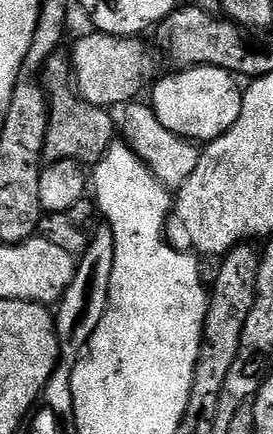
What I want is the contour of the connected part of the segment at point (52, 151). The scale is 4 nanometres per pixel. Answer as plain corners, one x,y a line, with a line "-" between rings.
57,51
43,66
43,83
51,101
49,129
45,139
45,160
76,160
82,166
90,166
113,144
113,120
106,109
89,104
77,95
71,83
71,60
64,51

